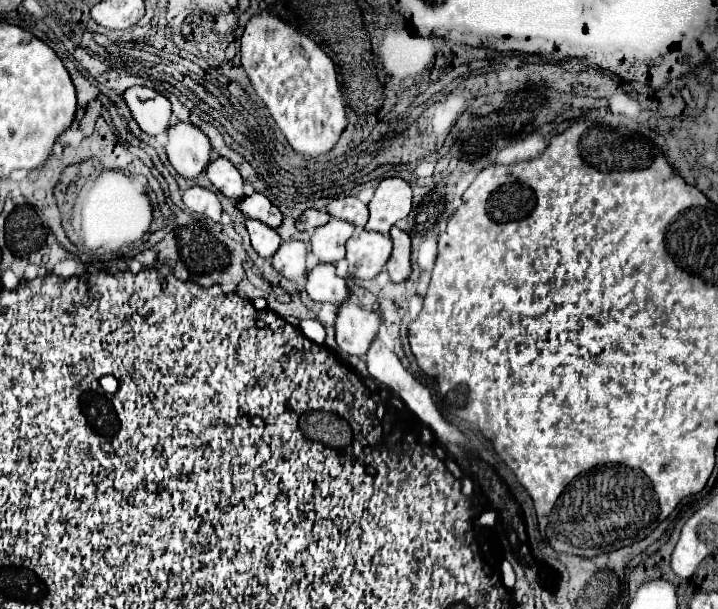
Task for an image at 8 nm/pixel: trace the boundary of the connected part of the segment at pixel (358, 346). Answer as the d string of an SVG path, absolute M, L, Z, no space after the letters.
M348 301L338 307L336 343L344 353L364 357L372 341L378 337L380 325L382 325L380 311L368 311Z

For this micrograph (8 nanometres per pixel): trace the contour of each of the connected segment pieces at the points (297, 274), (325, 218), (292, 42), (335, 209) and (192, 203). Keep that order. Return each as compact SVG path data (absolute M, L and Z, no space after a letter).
M290 241L280 245L280 249L272 257L272 265L278 273L282 273L288 279L302 279L308 275L306 257L308 245L304 241Z
M306 209L298 219L296 219L296 229L298 231L314 231L316 227L324 225L330 221L330 215L326 211L318 209Z
M260 11L244 27L240 54L254 91L268 107L290 147L310 157L330 151L346 127L346 105L334 61L322 47L292 23Z
M340 197L340 199L334 199L328 203L326 211L336 217L336 219L344 219L344 221L350 221L358 227L364 227L366 221L368 221L368 207L356 199L356 197Z
M190 187L188 191L184 191L184 203L188 209L212 219L212 221L220 221L222 215L222 205L218 201L218 197L204 187Z

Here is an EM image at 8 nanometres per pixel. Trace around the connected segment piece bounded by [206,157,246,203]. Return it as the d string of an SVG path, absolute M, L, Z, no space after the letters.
M224 157L210 163L210 169L206 169L208 179L214 183L216 189L220 189L230 201L238 203L246 197L244 193L244 179L240 171Z

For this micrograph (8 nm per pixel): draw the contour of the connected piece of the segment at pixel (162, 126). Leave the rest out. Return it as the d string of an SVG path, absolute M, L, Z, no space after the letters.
M132 87L124 93L124 101L128 103L140 129L148 135L160 135L170 129L172 105L164 95L156 93L154 89Z

